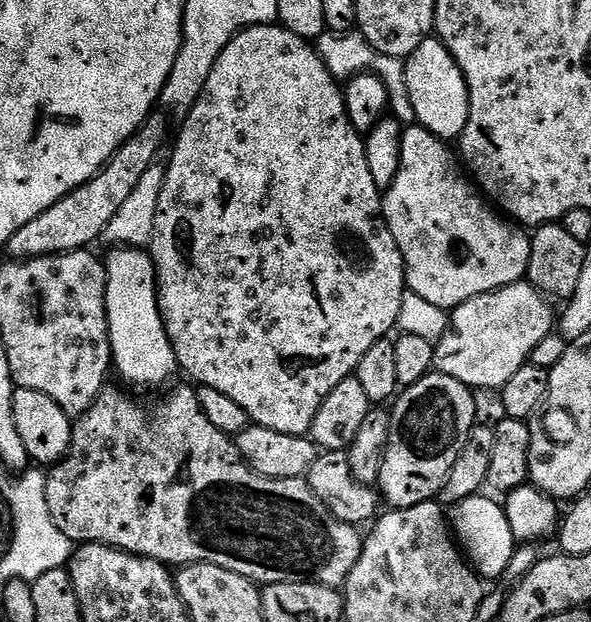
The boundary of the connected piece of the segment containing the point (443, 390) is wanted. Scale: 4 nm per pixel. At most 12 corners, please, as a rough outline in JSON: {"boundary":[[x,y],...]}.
{"boundary":[[429,373],[397,394],[378,484],[439,496],[477,426],[473,388]]}

